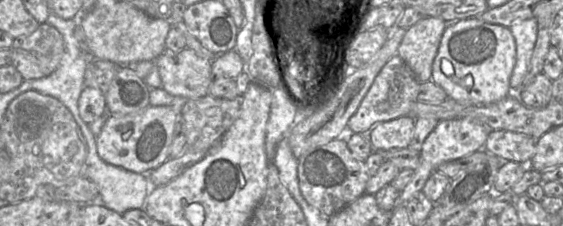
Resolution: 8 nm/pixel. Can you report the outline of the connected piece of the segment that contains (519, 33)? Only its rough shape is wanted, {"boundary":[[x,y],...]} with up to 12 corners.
{"boundary":[[530,18],[509,27],[516,44],[511,92],[520,91],[538,37]]}

